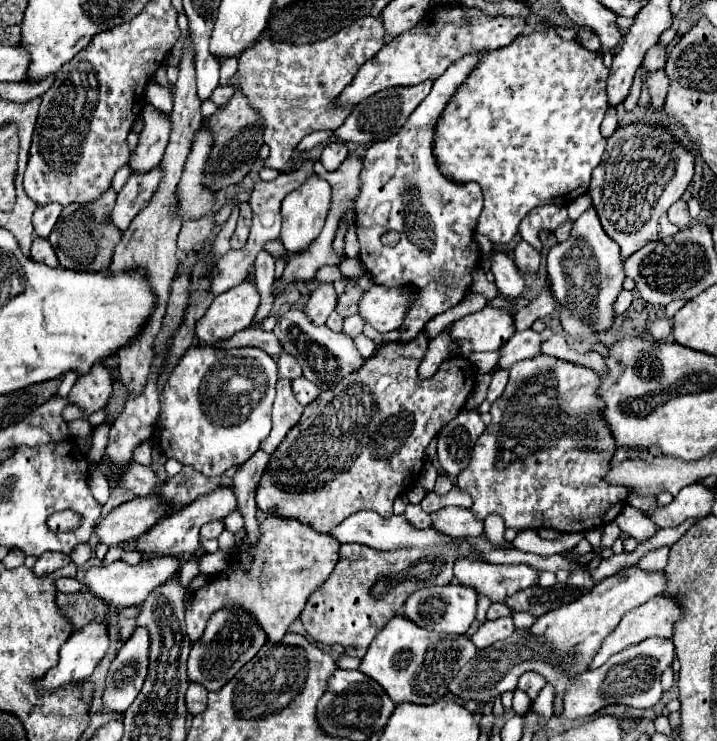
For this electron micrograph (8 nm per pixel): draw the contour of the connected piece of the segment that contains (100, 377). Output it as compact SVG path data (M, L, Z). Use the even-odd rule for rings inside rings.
M95 364L89 374L81 374L69 392L69 404L77 404L87 416L105 408L111 398L111 376L103 364Z

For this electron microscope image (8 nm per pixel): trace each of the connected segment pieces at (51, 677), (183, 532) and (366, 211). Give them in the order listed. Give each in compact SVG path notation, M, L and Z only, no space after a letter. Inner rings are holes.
M89 622L87 626L73 632L73 636L61 646L61 658L55 668L43 680L37 682L39 688L51 692L69 682L87 680L95 666L103 660L109 650L109 628L103 622Z
M219 486L211 494L205 494L205 496L197 498L195 502L191 502L187 508L181 508L177 514L171 514L169 518L157 522L151 530L147 530L143 536L137 538L137 548L135 550L143 558L165 556L165 554L187 558L197 550L197 538L199 538L201 526L207 524L207 522L213 522L213 520L223 520L233 510L237 510L237 498L235 498L233 488L231 486Z
M481 52L477 56L465 56L461 64L453 64L453 68L445 72L445 76L435 80L429 96L415 108L413 116L409 116L409 120L401 126L401 130L387 140L375 142L363 156L365 172L361 174L361 196L357 198L357 206L355 206L357 238L361 244L359 260L375 284L395 286L395 288L409 286L415 292L415 300L399 328L401 330L399 342L413 340L433 316L459 304L465 298L465 292L469 292L471 288L473 270L479 268L477 260L481 258L481 250L475 242L475 228L477 228L479 214L483 210L481 190L475 184L453 184L449 178L441 176L441 172L437 170L437 162L433 160L431 148L433 148L433 128L445 104L449 102L449 96L453 96L461 80L465 80L465 76L469 76L469 72L473 70L473 64L477 64L477 60L481 60L481 56L485 54L487 52ZM387 230L395 230L401 234L399 244L393 248L385 248L381 244L381 236Z

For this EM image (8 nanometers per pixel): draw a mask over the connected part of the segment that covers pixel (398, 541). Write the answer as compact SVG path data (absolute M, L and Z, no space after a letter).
M357 512L345 518L339 526L335 526L329 532L339 544L365 544L371 548L379 550L393 550L399 546L413 546L413 548L425 548L425 546L437 546L437 544L447 544L447 536L437 532L437 530L417 530L407 524L403 516L391 516L391 518L381 518L377 512Z

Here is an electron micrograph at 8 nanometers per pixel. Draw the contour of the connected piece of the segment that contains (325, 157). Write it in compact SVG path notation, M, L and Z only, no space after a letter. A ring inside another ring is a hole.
M333 140L333 142L329 142L323 148L323 152L321 152L321 164L323 164L325 170L333 172L333 170L337 170L341 166L341 162L347 158L347 154L349 154L347 144L343 144L339 140Z

